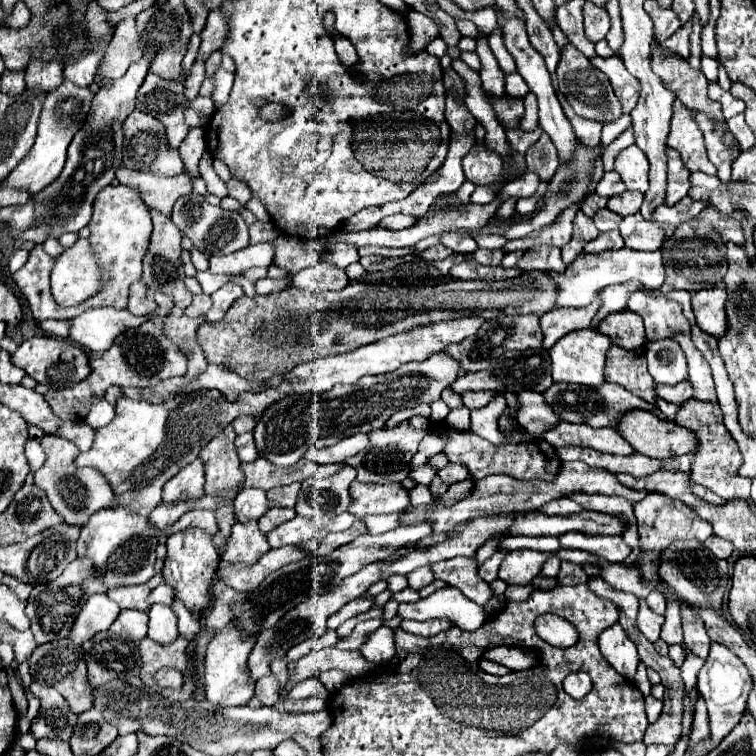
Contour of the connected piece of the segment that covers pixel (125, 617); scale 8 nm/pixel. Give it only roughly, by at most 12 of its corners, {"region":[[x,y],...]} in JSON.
{"region":[[121,610],[111,632],[139,642],[147,636],[147,614]]}

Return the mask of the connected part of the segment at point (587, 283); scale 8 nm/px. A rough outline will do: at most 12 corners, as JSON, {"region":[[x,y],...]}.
{"region":[[661,250],[579,256],[557,284],[555,306],[589,306],[603,288],[639,280],[661,288]]}

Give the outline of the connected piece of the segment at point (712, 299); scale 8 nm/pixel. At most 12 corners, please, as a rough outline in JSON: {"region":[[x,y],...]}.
{"region":[[723,286],[691,296],[697,326],[721,338],[727,322]]}

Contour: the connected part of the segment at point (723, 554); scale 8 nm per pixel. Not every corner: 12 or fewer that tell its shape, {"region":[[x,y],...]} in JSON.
{"region":[[717,536],[705,540],[717,558],[729,558],[733,544]]}

